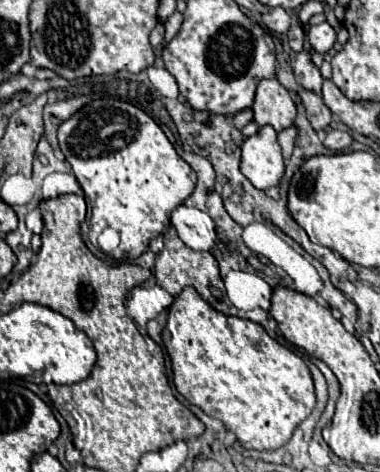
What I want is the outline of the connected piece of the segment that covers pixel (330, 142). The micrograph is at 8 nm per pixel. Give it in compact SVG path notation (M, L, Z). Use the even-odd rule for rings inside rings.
M329 130L323 144L329 148L329 150L343 150L343 148L349 148L353 142L353 138L349 136L349 132L345 130Z

